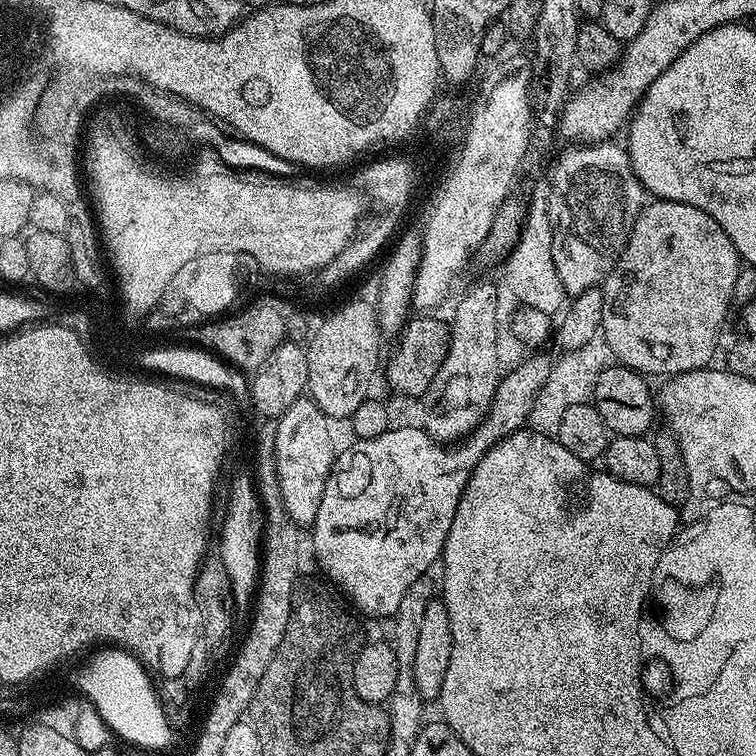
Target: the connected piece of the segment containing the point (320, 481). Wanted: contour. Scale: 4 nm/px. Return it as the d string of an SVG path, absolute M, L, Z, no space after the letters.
M302 398L276 420L276 469L282 486L282 498L294 522L311 526L316 522L324 487L336 461L337 449L332 449L329 417L311 398Z

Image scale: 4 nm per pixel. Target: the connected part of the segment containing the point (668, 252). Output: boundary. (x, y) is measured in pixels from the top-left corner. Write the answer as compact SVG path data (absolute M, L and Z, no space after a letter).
M656 198L645 203L630 230L620 261L612 267L602 285L602 340L625 368L632 368L648 378L671 378L709 367L720 340L720 327L728 316L728 307L734 304L734 282L738 282L741 267L734 242L726 238L726 230L722 230L710 214L686 202Z

